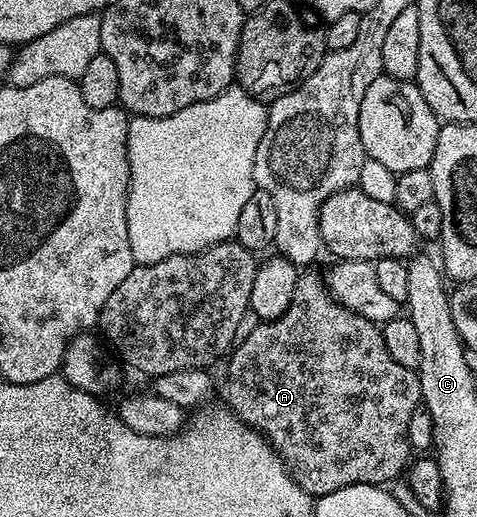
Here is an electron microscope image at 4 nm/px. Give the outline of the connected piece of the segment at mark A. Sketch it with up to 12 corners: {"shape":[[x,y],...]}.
{"shape":[[313,269],[228,356],[320,497],[411,462],[421,379]]}

